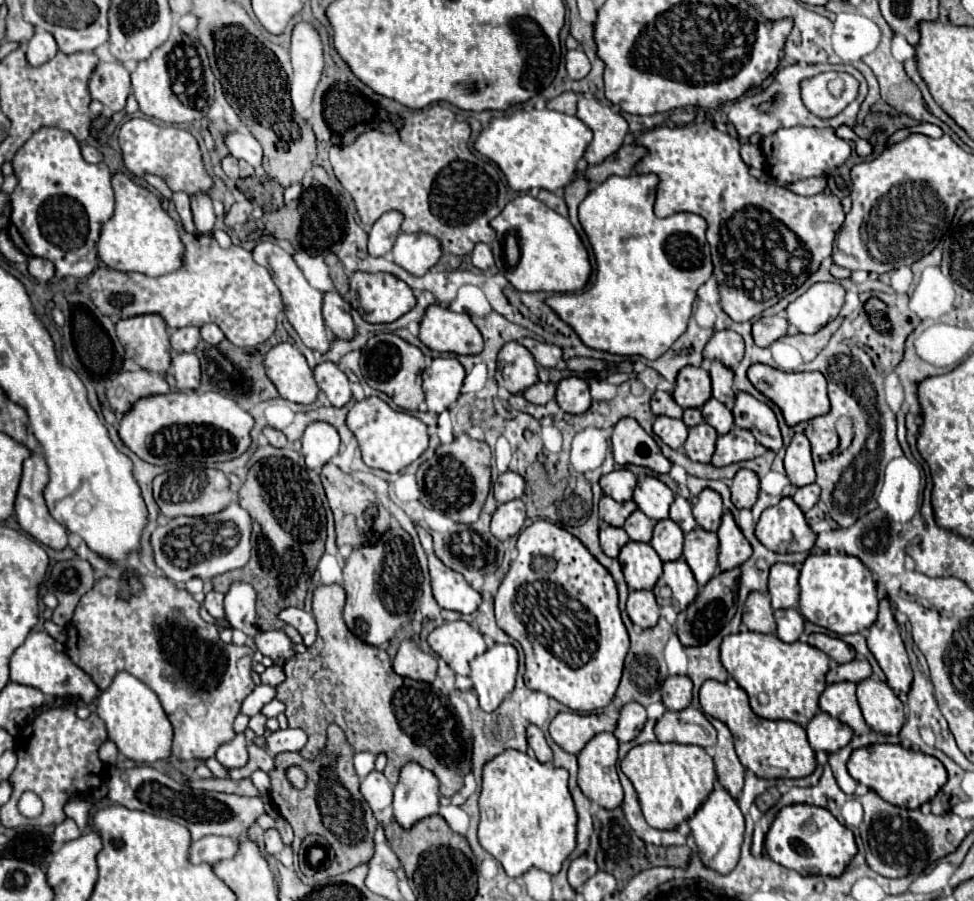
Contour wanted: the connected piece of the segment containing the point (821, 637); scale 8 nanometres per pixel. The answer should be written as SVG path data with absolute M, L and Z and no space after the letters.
M811 633L811 635L807 635L807 643L825 651L837 663L847 663L847 661L855 659L855 649L851 645L847 645L845 641L841 641L839 637L831 637L825 633Z

